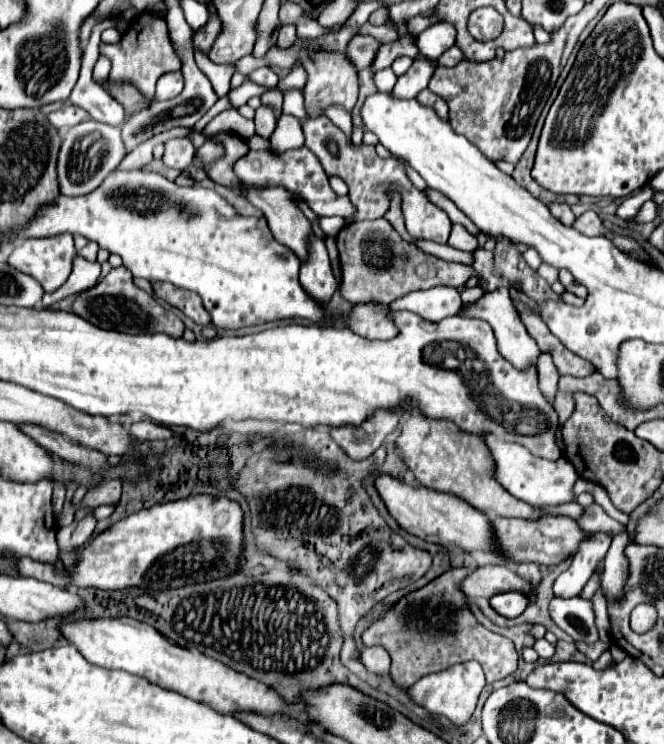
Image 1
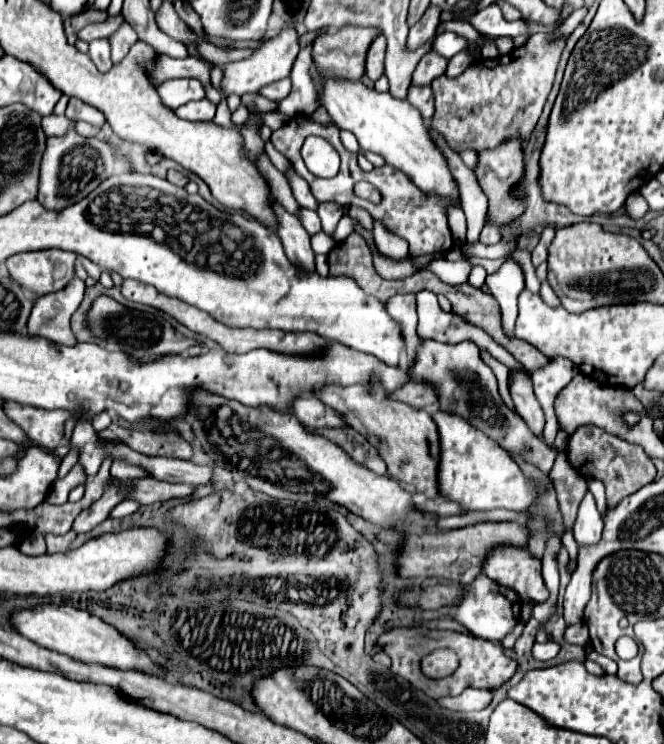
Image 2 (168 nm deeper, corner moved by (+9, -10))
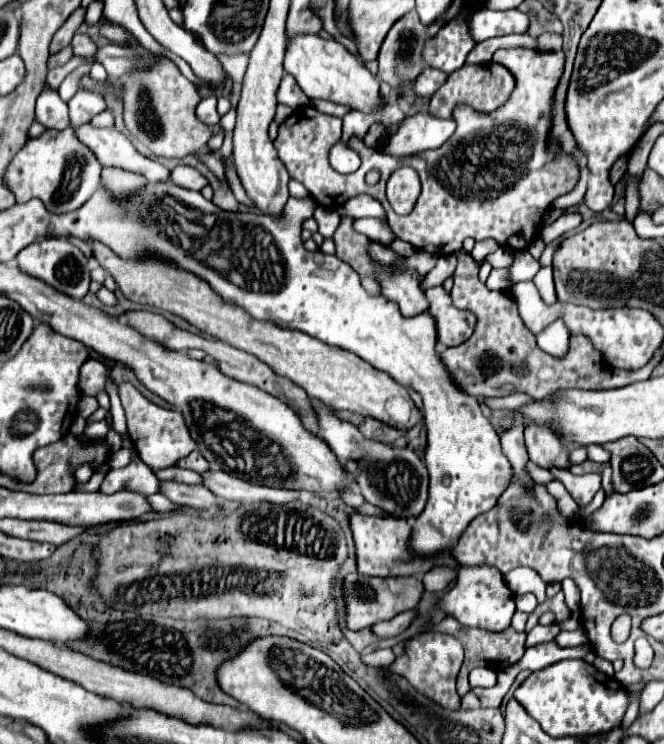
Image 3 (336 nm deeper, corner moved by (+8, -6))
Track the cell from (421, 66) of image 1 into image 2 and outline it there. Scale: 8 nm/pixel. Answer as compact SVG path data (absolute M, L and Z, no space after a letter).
M428 52L416 66L412 84L430 84L434 78L442 76L446 72L446 68L448 68L448 58L436 54L436 52Z

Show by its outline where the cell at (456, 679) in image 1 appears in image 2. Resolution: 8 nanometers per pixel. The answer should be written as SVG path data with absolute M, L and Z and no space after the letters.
M468 688L464 694L456 698L440 698L440 704L448 710L456 712L474 712L474 710L484 710L492 702L492 692L490 690L476 690Z

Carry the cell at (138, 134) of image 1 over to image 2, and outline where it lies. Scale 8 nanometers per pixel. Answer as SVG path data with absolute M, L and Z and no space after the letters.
M198 100L198 102L188 102L176 110L180 118L186 120L212 120L216 114L216 106L210 100Z

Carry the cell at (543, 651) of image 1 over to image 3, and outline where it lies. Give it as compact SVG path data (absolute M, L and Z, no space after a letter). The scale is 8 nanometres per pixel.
M575 630L575 632L559 632L555 636L555 642L559 646L579 646L579 644L585 644L587 642L587 634L585 630Z

